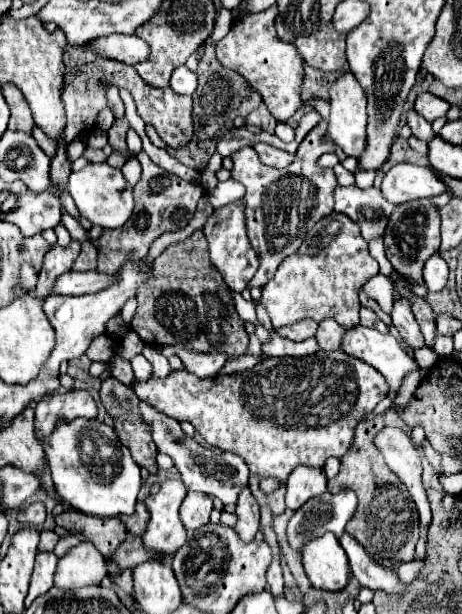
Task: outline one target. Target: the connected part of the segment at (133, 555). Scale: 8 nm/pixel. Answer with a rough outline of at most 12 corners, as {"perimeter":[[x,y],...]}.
{"perimeter":[[128,537],[118,553],[106,561],[116,561],[122,569],[152,559],[140,537]]}

